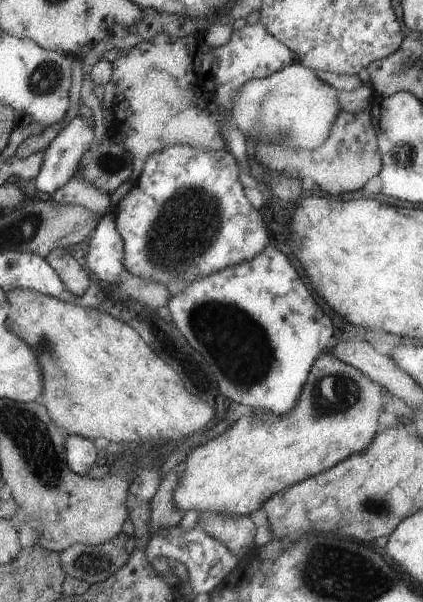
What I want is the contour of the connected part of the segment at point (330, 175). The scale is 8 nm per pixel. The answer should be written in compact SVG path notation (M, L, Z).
M340 110L332 122L325 142L316 149L295 151L284 145L255 145L254 148L250 148L249 156L270 171L282 172L300 181L303 177L310 178L317 185L318 190L323 189L329 195L356 191L381 171L381 152L378 151L377 132L367 111L352 114Z

